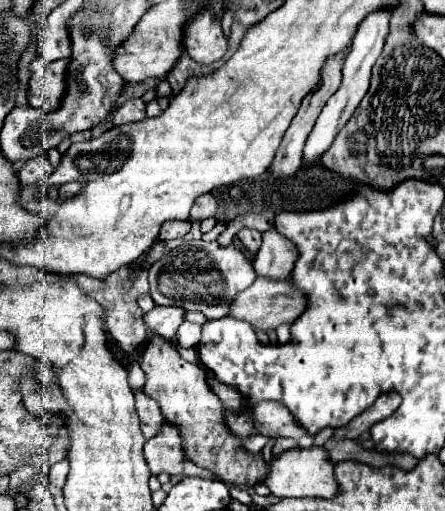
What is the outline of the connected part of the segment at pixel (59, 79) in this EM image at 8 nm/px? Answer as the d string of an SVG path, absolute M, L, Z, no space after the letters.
M40 57L32 63L34 77L30 81L30 105L42 109L44 113L60 109L66 91L66 71L68 61L56 61L52 65L44 65Z

